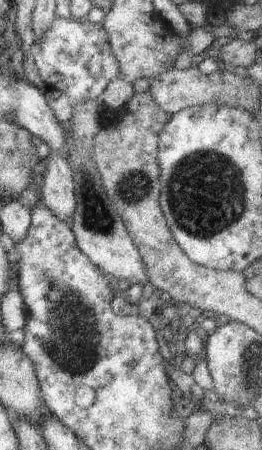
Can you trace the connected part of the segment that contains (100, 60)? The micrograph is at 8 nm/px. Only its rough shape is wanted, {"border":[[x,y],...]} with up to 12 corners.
{"border":[[57,18],[31,55],[63,129],[120,75],[99,24]]}

